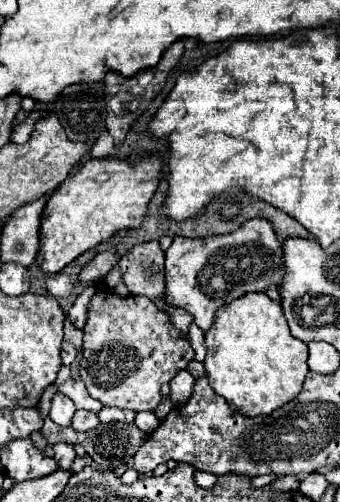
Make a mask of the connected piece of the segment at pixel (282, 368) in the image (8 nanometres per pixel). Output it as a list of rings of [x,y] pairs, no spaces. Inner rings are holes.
[[[248,293],[220,307],[216,311],[212,327],[206,331],[206,377],[218,395],[222,395],[238,411],[242,409],[240,413],[248,417],[256,417],[262,413],[270,415],[274,409],[286,405],[300,393],[304,377],[308,373],[306,357],[306,343],[292,337],[280,303],[272,301],[266,293]]]

